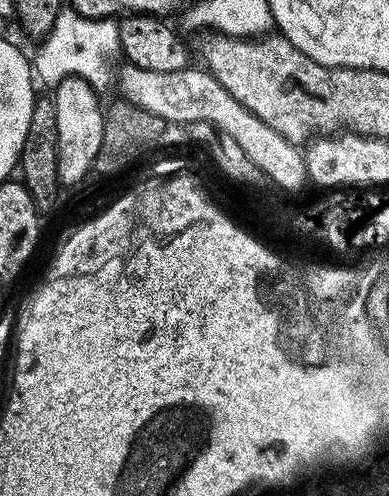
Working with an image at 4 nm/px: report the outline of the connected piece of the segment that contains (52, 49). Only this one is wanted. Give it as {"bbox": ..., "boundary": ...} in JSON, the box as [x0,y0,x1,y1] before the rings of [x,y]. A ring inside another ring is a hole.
{"bbox":[33,18,121,92],"boundary":[[[58,18],[54,22],[54,26],[43,37],[36,58],[33,57],[33,71],[40,79],[55,86],[65,80],[66,77],[82,77],[97,92],[102,92],[108,87],[110,80],[113,81],[108,68],[108,60],[110,57],[121,55],[120,39],[118,38],[119,23],[114,20],[85,20],[83,18],[71,18],[72,20],[64,20]]]}

